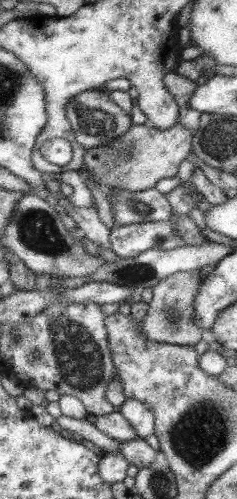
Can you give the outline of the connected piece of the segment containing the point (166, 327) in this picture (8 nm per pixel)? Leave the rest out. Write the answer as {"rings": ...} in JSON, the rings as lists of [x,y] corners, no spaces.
{"rings":[[[198,269],[192,271],[180,271],[163,278],[151,287],[152,297],[147,304],[146,315],[141,322],[141,330],[146,339],[168,343],[171,345],[186,346],[195,345],[198,341],[207,338],[202,332],[202,327],[194,325],[194,296],[198,292],[201,278],[198,277]]]}

